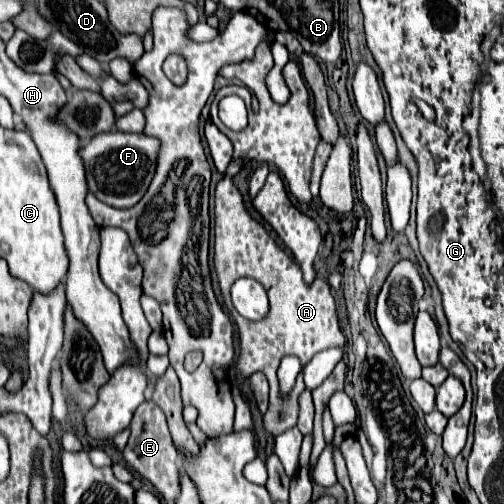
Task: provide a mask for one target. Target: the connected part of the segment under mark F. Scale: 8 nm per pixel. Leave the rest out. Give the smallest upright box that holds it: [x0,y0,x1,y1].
[81,130,159,208]

